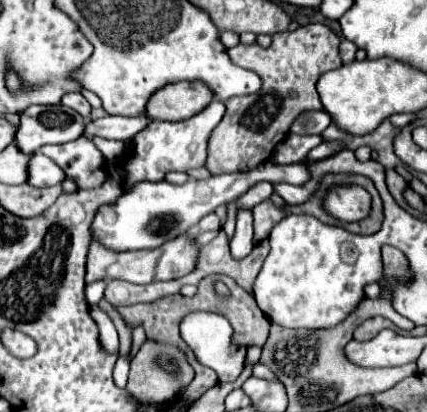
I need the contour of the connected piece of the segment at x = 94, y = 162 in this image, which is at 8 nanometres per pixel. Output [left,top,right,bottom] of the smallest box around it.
[41,137,107,189]

